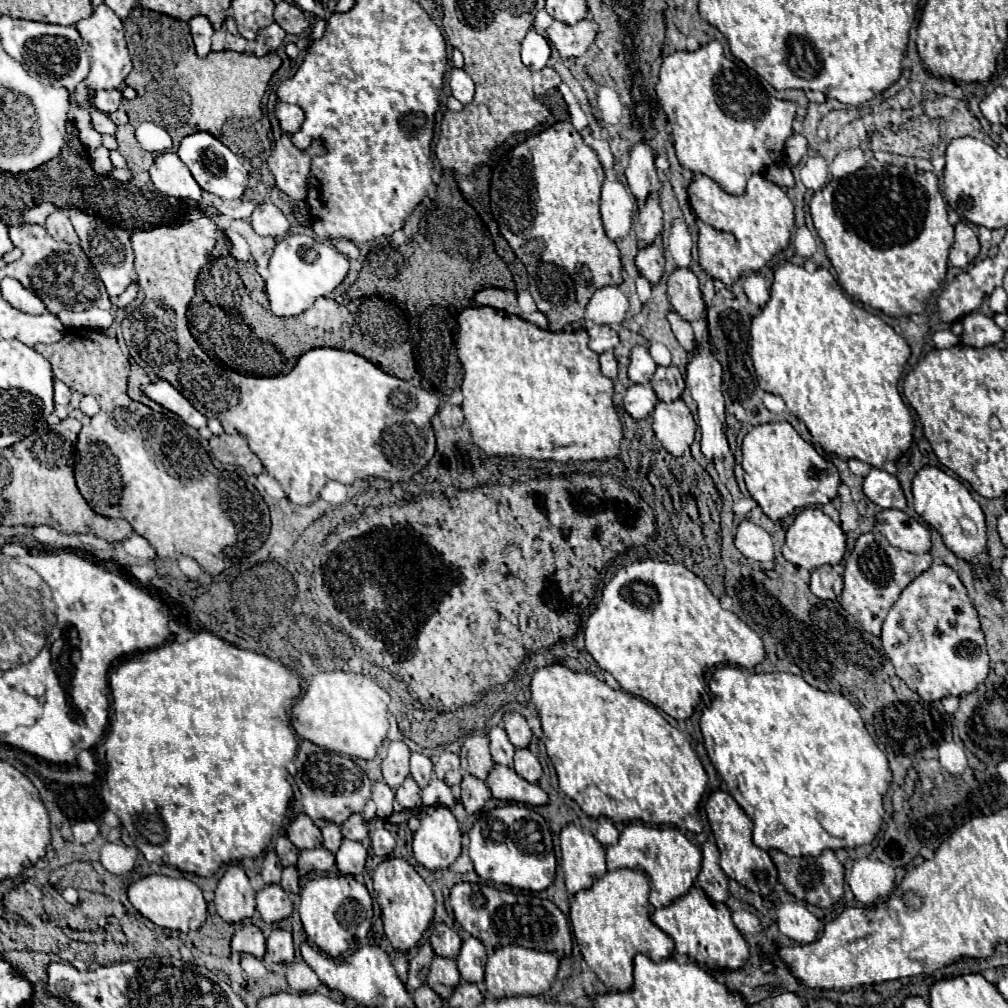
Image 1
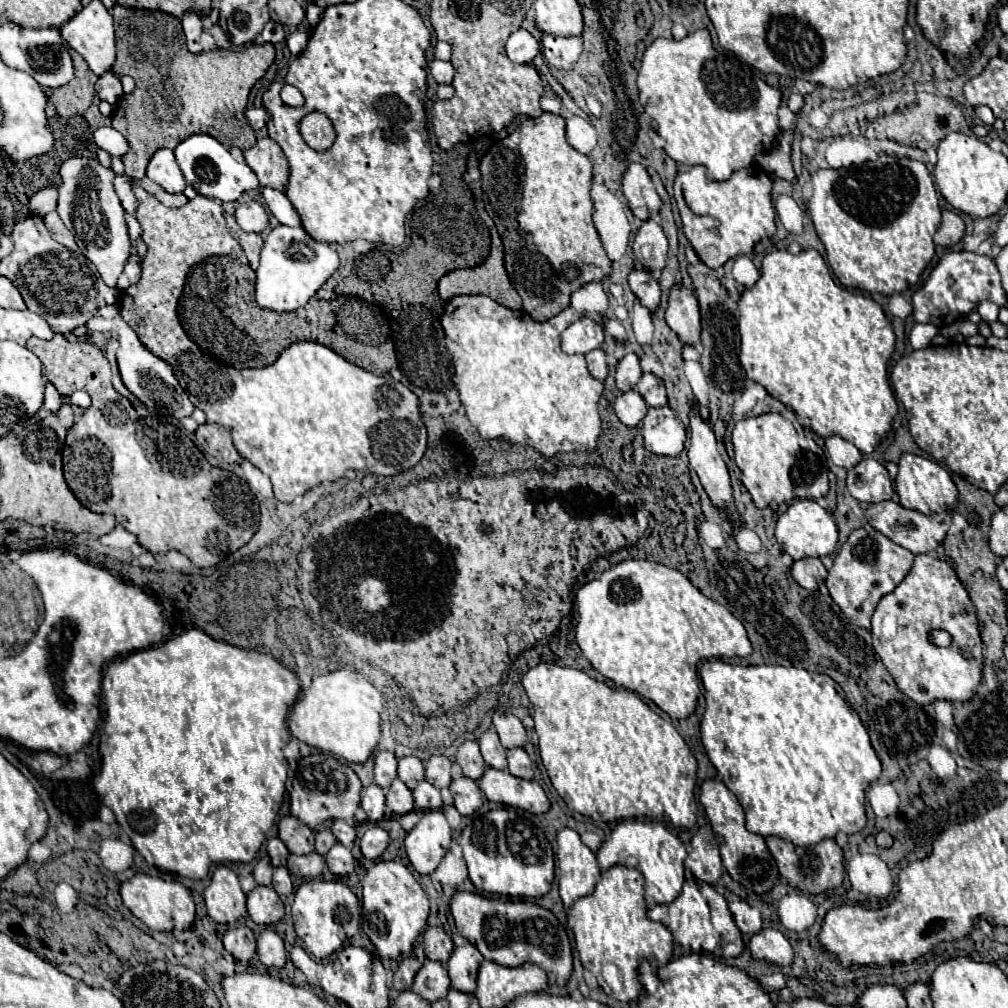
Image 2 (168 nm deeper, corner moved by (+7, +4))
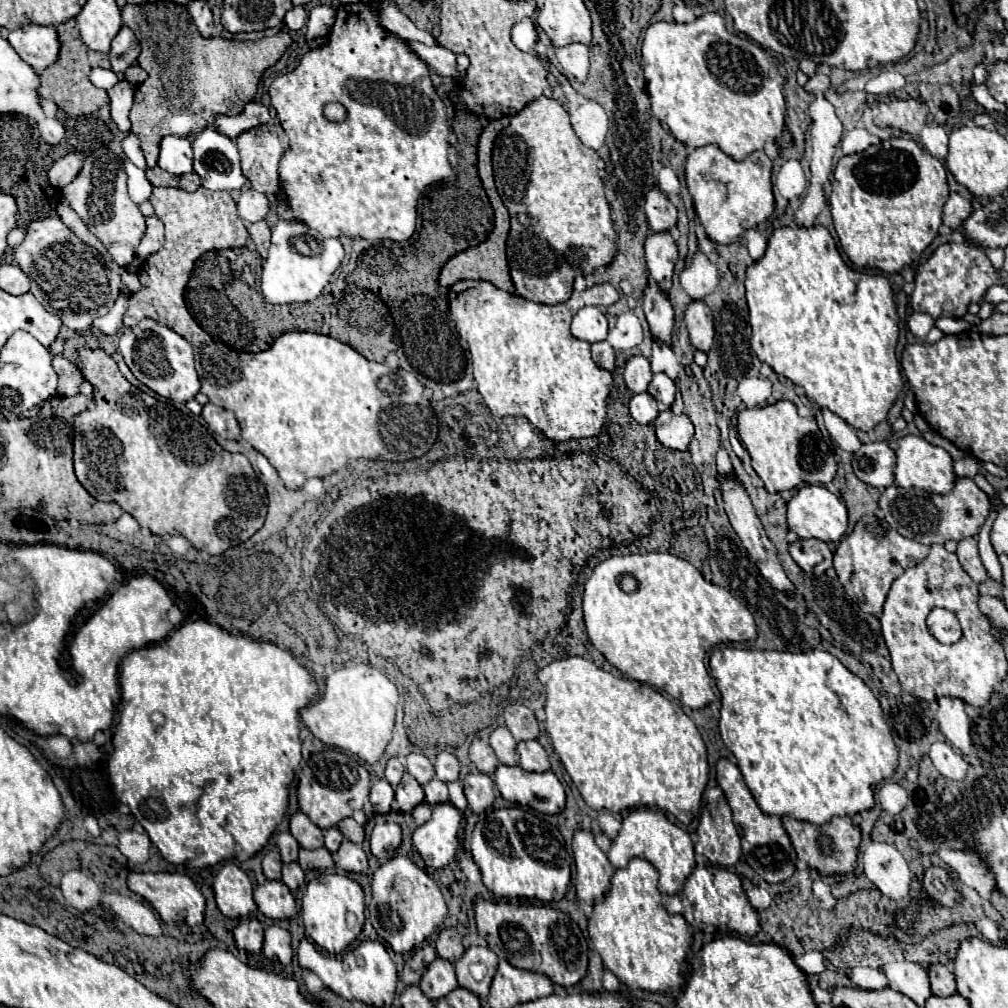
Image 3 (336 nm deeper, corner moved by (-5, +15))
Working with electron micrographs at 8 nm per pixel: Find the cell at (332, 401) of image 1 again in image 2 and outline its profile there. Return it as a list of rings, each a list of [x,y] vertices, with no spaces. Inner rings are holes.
[[[133,184],[133,194],[137,196],[139,202],[135,218],[141,224],[141,240],[147,246],[147,254],[141,262],[143,266],[141,280],[121,298],[123,320],[129,324],[129,328],[135,330],[141,344],[151,354],[165,360],[173,368],[175,378],[187,392],[189,400],[195,404],[195,408],[201,408],[207,414],[207,422],[231,428],[237,452],[253,466],[257,466],[263,474],[267,474],[273,484],[275,498],[273,496],[267,498],[263,494],[257,496],[261,506],[261,524],[251,542],[237,552],[239,558],[251,556],[261,548],[273,544],[283,534],[287,524],[295,518],[295,514],[299,514],[299,508],[295,508],[295,504],[281,504],[281,502],[293,502],[297,496],[305,494],[315,484],[327,480],[339,480],[345,476],[349,468],[361,472],[367,470],[379,476],[395,476],[413,468],[421,460],[427,448],[427,432],[419,414],[419,398],[401,382],[393,382],[391,376],[387,378],[375,376],[347,362],[343,356],[317,342],[295,342],[279,354],[275,364],[257,370],[253,368],[237,370],[233,366],[221,364],[213,356],[203,354],[199,346],[191,342],[185,330],[181,328],[181,322],[177,318],[177,302],[179,296],[183,294],[185,278],[193,264],[209,256],[231,254],[233,250],[235,240],[225,228],[223,208],[221,204],[205,196],[197,196],[195,200],[189,200],[181,208],[169,208],[137,184]]]

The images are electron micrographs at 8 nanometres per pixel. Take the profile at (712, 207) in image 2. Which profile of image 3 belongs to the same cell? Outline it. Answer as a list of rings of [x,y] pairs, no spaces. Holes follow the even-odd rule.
[[[703,145],[687,157],[687,189],[693,197],[697,217],[711,241],[729,245],[773,213],[775,199],[771,187],[771,169],[773,161],[763,151],[755,151],[743,161],[733,161],[717,145]]]

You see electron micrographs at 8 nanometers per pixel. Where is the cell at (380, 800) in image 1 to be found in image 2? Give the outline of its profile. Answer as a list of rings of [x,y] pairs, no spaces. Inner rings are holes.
[[[371,784],[371,786],[363,788],[361,808],[365,810],[365,814],[371,822],[381,820],[383,814],[385,814],[385,792],[383,792],[383,788],[379,788],[377,784]]]

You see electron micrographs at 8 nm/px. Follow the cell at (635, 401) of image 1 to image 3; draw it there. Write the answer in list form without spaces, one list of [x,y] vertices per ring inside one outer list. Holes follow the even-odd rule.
[[[639,393],[639,395],[633,395],[631,401],[629,401],[629,409],[631,409],[631,415],[637,423],[641,425],[649,425],[655,421],[655,417],[659,415],[659,409],[657,409],[657,401],[649,395],[649,393]]]

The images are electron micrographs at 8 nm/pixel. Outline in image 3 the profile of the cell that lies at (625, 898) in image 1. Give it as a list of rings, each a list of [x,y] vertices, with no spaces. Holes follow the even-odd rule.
[[[631,859],[625,869],[615,871],[609,893],[593,907],[593,915],[589,917],[589,937],[603,965],[631,991],[669,993],[679,991],[685,983],[685,959],[693,935],[681,915],[665,911],[657,879],[659,873],[649,861]]]

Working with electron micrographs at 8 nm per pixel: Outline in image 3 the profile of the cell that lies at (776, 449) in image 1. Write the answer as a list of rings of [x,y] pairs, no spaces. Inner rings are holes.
[[[777,401],[777,403],[767,405],[767,407],[755,407],[755,409],[741,411],[739,417],[737,417],[737,431],[739,431],[739,435],[745,443],[751,459],[753,459],[753,469],[763,479],[765,489],[769,493],[781,493],[781,491],[787,491],[787,489],[795,489],[795,487],[801,487],[803,483],[827,485],[835,477],[837,463],[835,463],[835,457],[833,457],[833,451],[823,441],[815,419],[801,417],[797,413],[797,407],[791,401]]]

